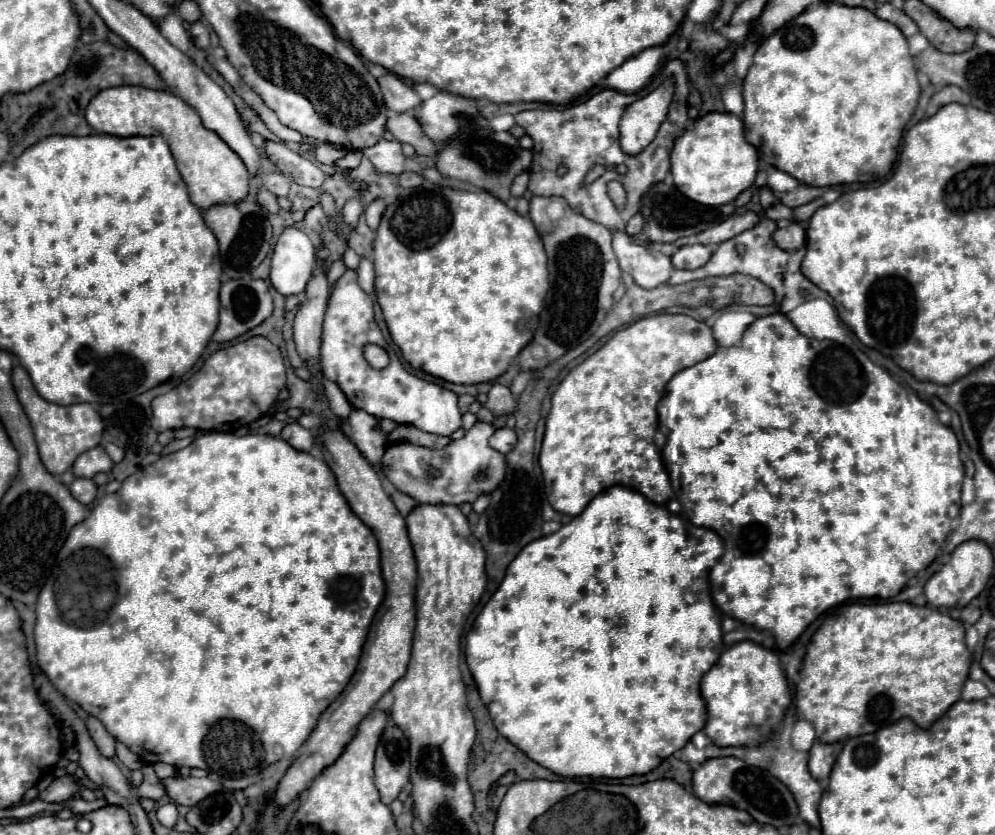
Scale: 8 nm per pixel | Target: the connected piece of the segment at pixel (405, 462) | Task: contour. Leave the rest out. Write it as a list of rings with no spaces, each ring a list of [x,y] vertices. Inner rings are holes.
[[[477,421],[465,437],[451,441],[443,449],[425,449],[413,443],[389,445],[383,455],[383,475],[405,495],[423,505],[463,505],[473,503],[479,495],[491,495],[507,475],[505,455],[491,449],[489,437],[495,433],[495,425]],[[429,467],[441,469],[437,479],[425,475]]]

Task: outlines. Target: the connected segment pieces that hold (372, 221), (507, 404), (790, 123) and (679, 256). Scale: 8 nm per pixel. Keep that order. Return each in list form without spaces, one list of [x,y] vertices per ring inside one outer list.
[[[375,199],[367,209],[365,209],[365,219],[367,219],[367,225],[377,229],[379,227],[379,221],[381,221],[381,215],[385,211],[385,201],[383,199]]]
[[[495,383],[487,395],[489,395],[489,399],[487,399],[485,407],[487,407],[493,415],[511,413],[511,411],[515,409],[515,399],[513,399],[509,387]]]
[[[823,1],[813,9],[805,9],[799,17],[787,21],[787,25],[779,27],[771,37],[761,41],[759,49],[755,51],[753,65],[749,67],[747,77],[743,79],[743,99],[745,99],[745,111],[743,111],[745,137],[757,149],[759,159],[765,161],[767,165],[781,169],[791,177],[795,177],[799,183],[813,185],[813,187],[833,187],[843,183],[873,183],[885,177],[897,159],[903,129],[917,107],[919,81],[917,81],[913,57],[909,55],[907,41],[895,25],[891,25],[889,21],[877,19],[871,11],[863,7],[847,7],[837,1]]]
[[[685,245],[685,247],[679,247],[677,253],[671,257],[673,261],[673,267],[677,269],[697,269],[697,267],[703,267],[711,257],[711,251],[705,247],[705,245]]]

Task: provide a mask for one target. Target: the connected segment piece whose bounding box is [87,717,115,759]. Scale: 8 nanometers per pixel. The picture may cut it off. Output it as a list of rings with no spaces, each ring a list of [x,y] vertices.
[[[97,717],[87,719],[87,729],[89,729],[89,735],[95,741],[99,753],[109,759],[115,757],[115,739],[105,731],[105,727],[101,725],[101,721]]]

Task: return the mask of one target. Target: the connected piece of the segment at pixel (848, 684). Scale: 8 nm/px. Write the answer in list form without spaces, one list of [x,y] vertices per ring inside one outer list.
[[[909,603],[845,605],[837,617],[823,621],[811,641],[799,671],[801,679],[795,687],[795,707],[797,717],[813,723],[817,739],[827,743],[875,733],[903,717],[929,729],[935,719],[961,699],[961,689],[971,665],[963,623],[937,609]]]

